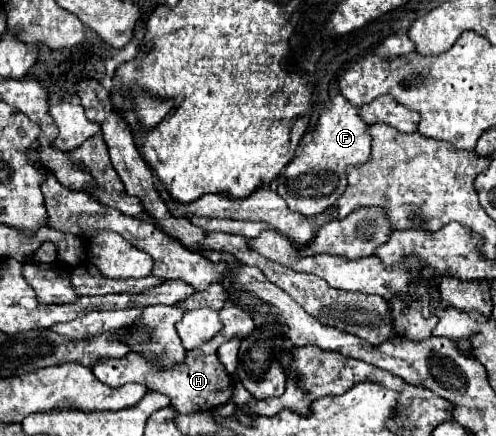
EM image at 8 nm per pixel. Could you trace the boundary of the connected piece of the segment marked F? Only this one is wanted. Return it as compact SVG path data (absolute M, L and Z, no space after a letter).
M334 96L322 110L312 140L304 152L296 156L278 176L278 194L286 200L288 208L304 216L316 216L334 206L338 196L346 190L346 168L362 166L370 160L370 134L368 124L360 118L358 106L344 96Z

